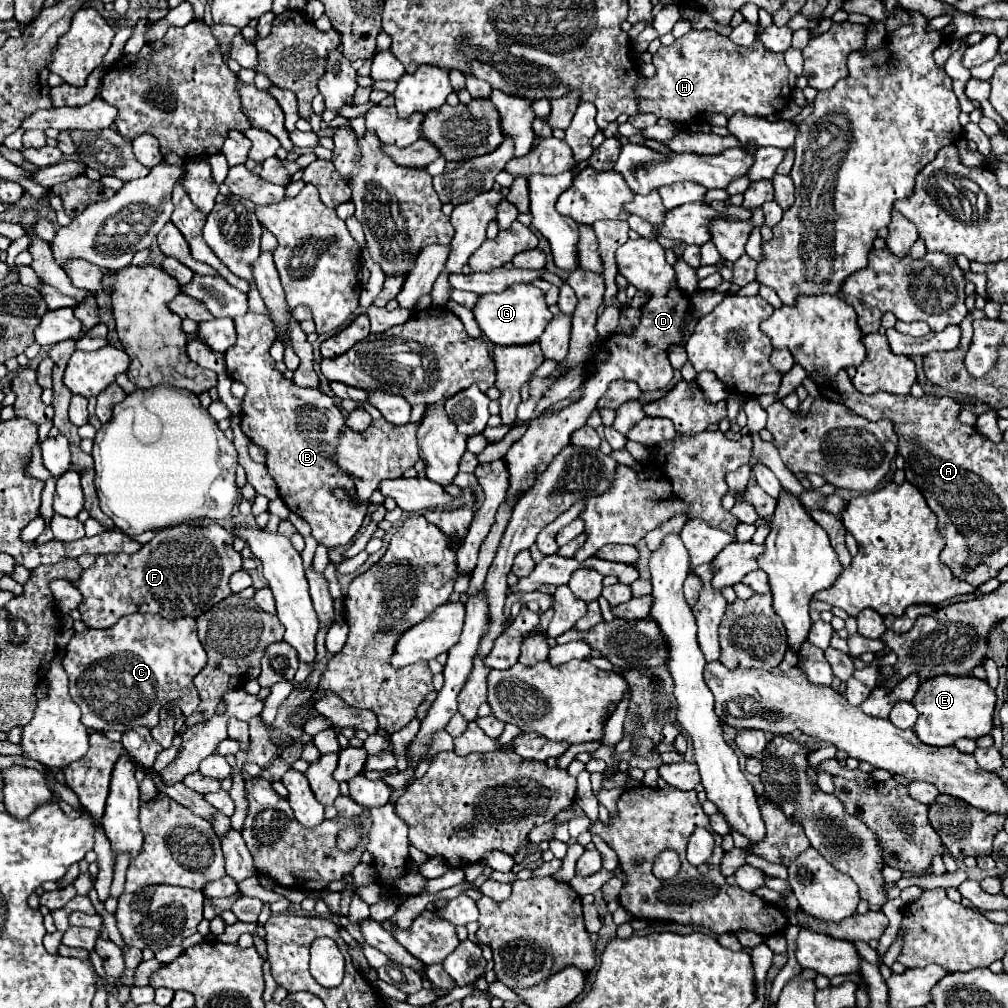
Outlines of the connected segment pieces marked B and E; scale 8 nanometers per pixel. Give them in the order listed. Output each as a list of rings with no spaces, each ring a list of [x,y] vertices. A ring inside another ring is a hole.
[[[248,311],[248,315],[234,319],[234,323],[238,341],[224,355],[228,375],[246,385],[242,431],[252,443],[266,451],[266,467],[278,485],[280,499],[310,525],[312,537],[328,549],[344,549],[358,533],[370,505],[370,501],[356,501],[354,479],[334,463],[342,429],[348,429],[346,415],[336,401],[320,389],[298,387],[276,369],[276,361],[268,353],[276,331],[268,317]],[[334,489],[342,489],[350,499],[338,499]]]
[[[938,675],[934,679],[928,679],[918,687],[912,703],[918,711],[914,733],[926,745],[946,747],[946,745],[954,745],[962,737],[978,739],[982,735],[990,735],[994,727],[992,713],[996,705],[996,693],[986,681],[976,679],[972,675],[970,677]]]

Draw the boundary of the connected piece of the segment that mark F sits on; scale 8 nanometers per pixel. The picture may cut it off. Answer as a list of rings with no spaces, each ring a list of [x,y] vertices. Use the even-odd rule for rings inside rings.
[[[208,523],[208,525],[176,525],[176,527],[168,527],[168,529],[164,529],[164,531],[158,531],[156,533],[156,537],[150,541],[150,543],[146,543],[146,545],[142,545],[142,549],[138,551],[138,553],[134,553],[134,555],[126,555],[126,553],[122,553],[122,555],[98,555],[96,557],[96,563],[90,567],[90,569],[86,569],[84,571],[84,575],[80,577],[80,581],[78,581],[78,591],[84,595],[84,603],[80,605],[80,615],[82,615],[82,621],[86,623],[86,627],[90,627],[90,629],[106,629],[106,627],[112,627],[114,623],[116,623],[116,619],[120,619],[120,617],[124,617],[124,615],[130,615],[130,613],[160,613],[164,619],[180,619],[180,617],[200,617],[204,611],[208,611],[214,603],[218,603],[218,601],[222,601],[222,599],[226,599],[228,595],[232,595],[232,591],[230,591],[230,587],[228,587],[228,579],[230,579],[230,575],[236,571],[236,569],[240,569],[242,567],[242,557],[240,557],[240,553],[236,553],[234,549],[232,549],[232,541],[234,541],[234,535],[230,533],[230,531],[226,531],[224,527],[220,527],[220,525],[216,525],[216,523]]]

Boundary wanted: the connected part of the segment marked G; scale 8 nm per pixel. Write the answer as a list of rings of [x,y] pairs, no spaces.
[[[512,285],[508,291],[482,295],[474,307],[474,317],[482,329],[482,335],[494,345],[532,345],[552,321],[544,293],[534,285]]]

